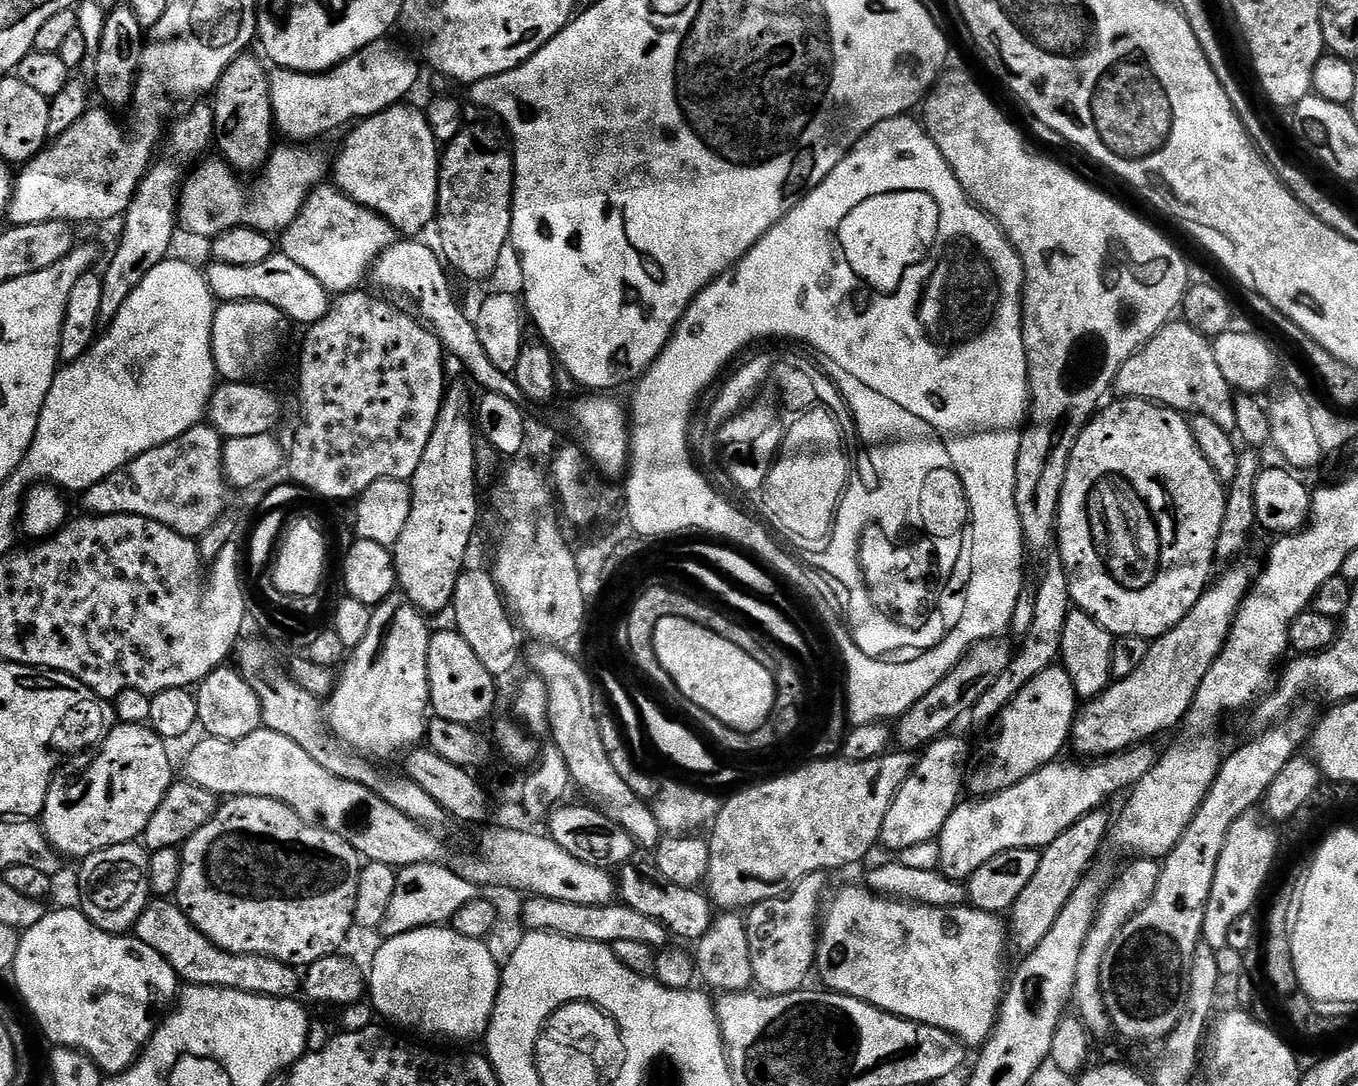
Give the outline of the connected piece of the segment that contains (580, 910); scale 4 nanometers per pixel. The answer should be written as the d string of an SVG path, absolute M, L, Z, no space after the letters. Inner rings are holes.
M529 895L521 910L525 929L528 932L552 932L554 935L564 935L566 938L585 939L586 942L596 942L612 945L614 942L642 942L660 950L669 943L670 933L661 923L640 914L623 902L613 902L602 906L578 906L578 902L558 902L554 898Z

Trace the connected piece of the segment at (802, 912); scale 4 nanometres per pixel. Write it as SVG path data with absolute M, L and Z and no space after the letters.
M812 872L792 885L787 895L763 900L761 904L754 904L747 909L752 979L757 989L782 996L785 992L795 992L801 987L800 979L810 972L809 952L818 943L818 925L822 920L822 905L826 900L824 891L828 888L824 878L824 872Z

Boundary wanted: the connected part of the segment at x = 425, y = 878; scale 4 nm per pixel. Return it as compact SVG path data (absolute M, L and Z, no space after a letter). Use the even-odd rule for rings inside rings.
M411 864L399 873L394 898L383 922L378 925L385 937L401 936L419 928L434 928L447 925L470 902L478 898L477 885L459 876L443 864Z

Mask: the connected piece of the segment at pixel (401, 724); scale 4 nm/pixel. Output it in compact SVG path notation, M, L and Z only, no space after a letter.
M392 603L372 608L370 630L366 630L366 638L358 647L351 649L344 673L339 673L326 704L331 730L361 754L392 752L399 740L412 744L408 746L419 745L424 736L424 719L430 716L428 651L433 633L428 632L425 613L415 605Z

